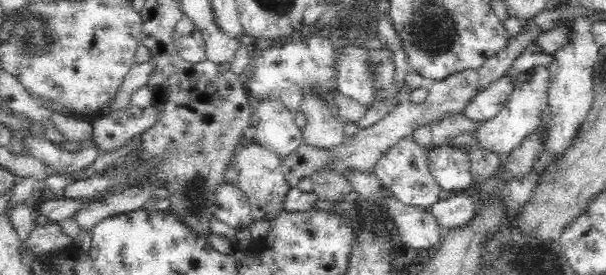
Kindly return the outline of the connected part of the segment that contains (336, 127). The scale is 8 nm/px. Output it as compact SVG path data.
M304 97L300 112L306 116L303 143L312 147L330 149L344 141L344 129L338 117L331 114L323 100L318 97Z

